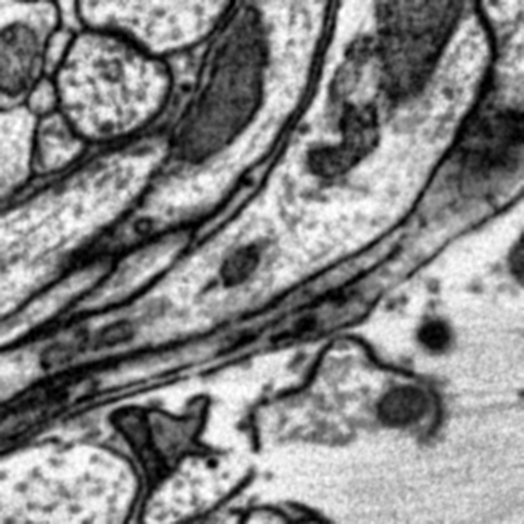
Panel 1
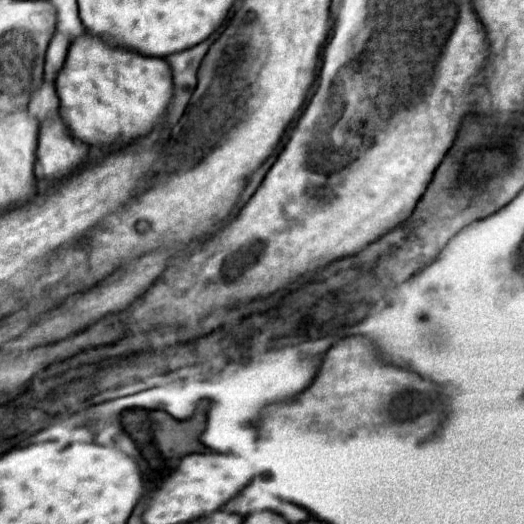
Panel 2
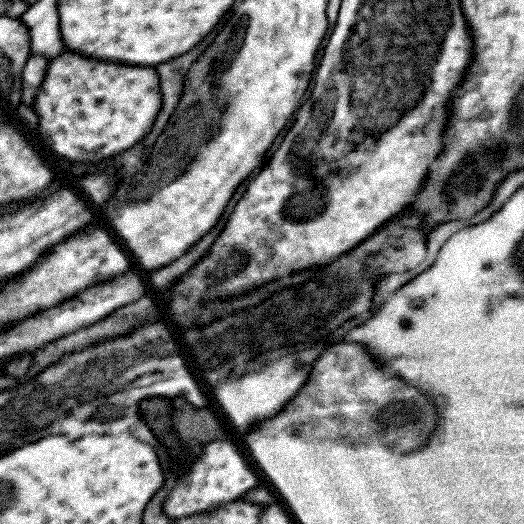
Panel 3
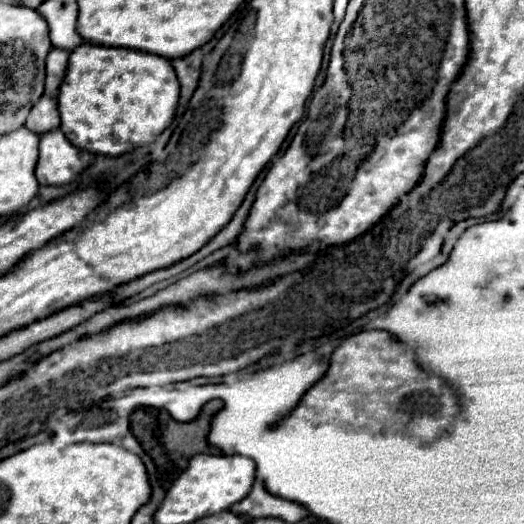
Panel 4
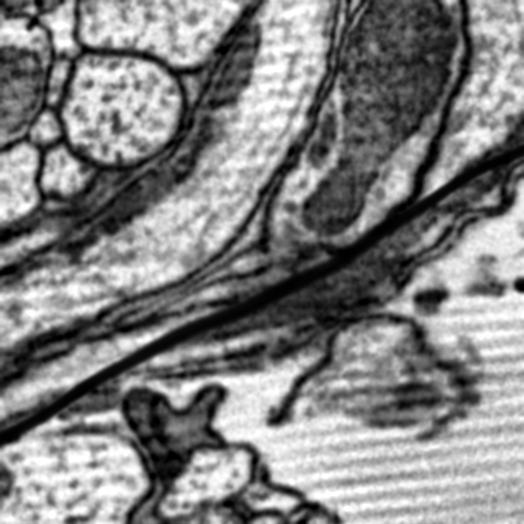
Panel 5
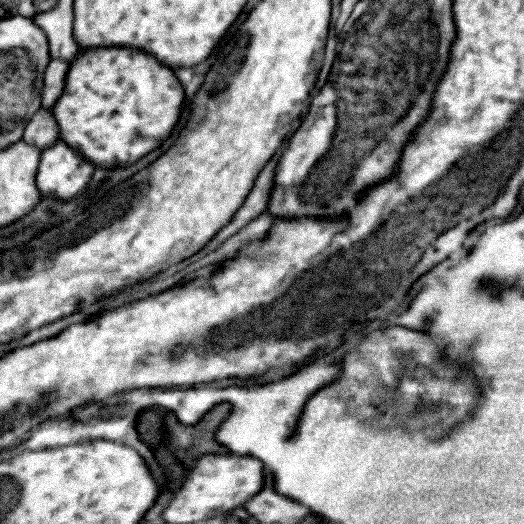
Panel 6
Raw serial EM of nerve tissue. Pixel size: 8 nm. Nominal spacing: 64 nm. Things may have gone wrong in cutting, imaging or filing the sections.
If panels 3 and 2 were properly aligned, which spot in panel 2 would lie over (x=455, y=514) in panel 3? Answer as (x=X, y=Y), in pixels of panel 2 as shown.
(x=470, y=504)

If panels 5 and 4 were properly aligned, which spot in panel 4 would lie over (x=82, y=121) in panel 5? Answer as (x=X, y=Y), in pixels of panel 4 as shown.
(x=79, y=115)

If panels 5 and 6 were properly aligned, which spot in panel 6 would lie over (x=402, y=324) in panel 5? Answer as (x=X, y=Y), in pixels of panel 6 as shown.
(x=407, y=335)

